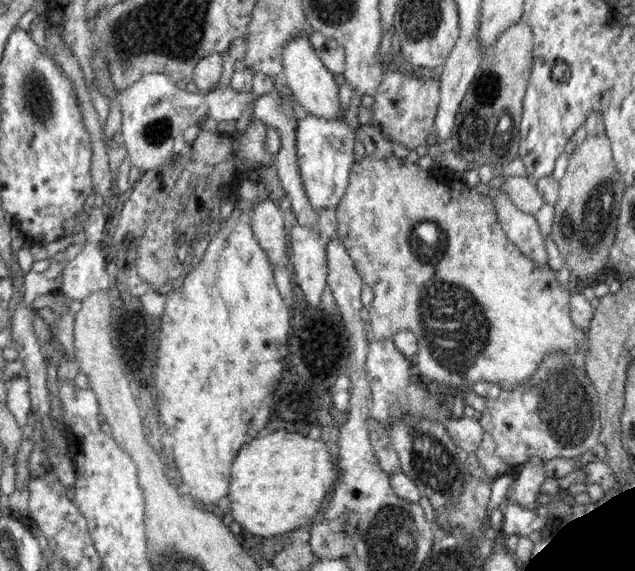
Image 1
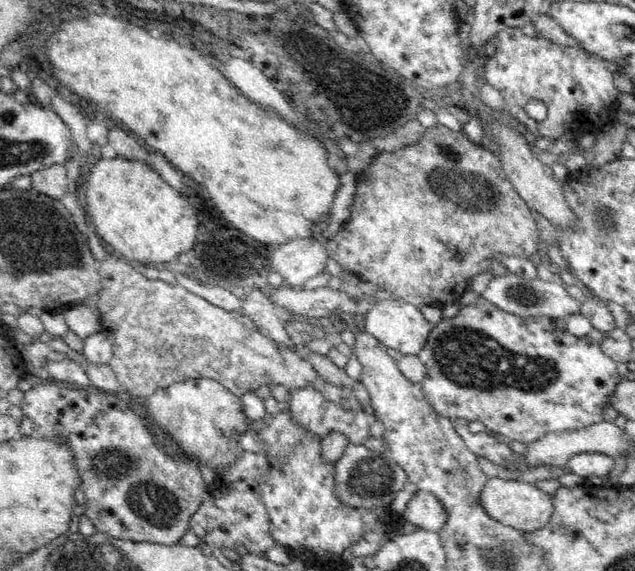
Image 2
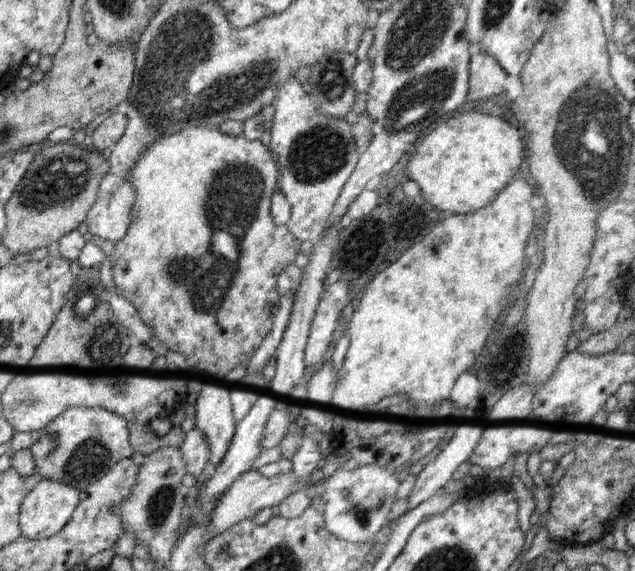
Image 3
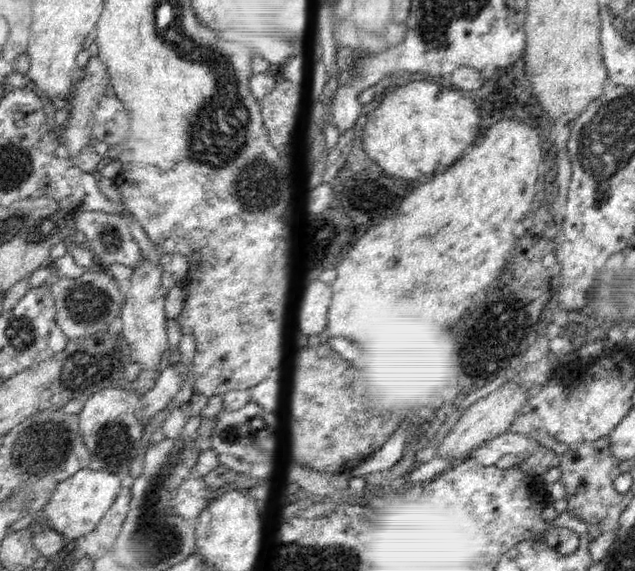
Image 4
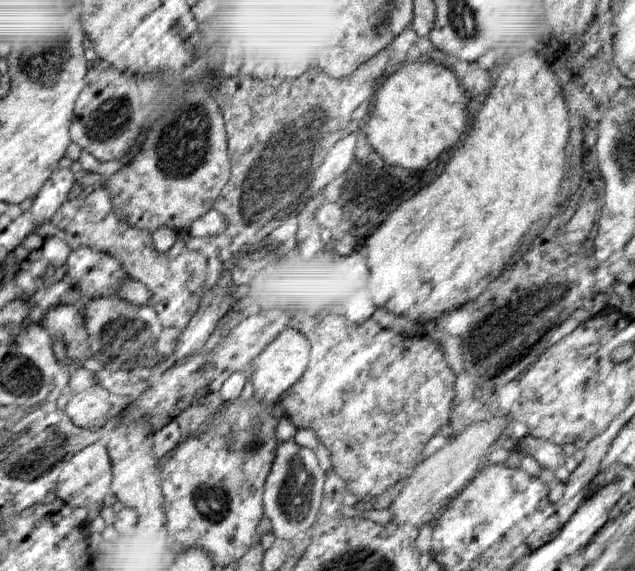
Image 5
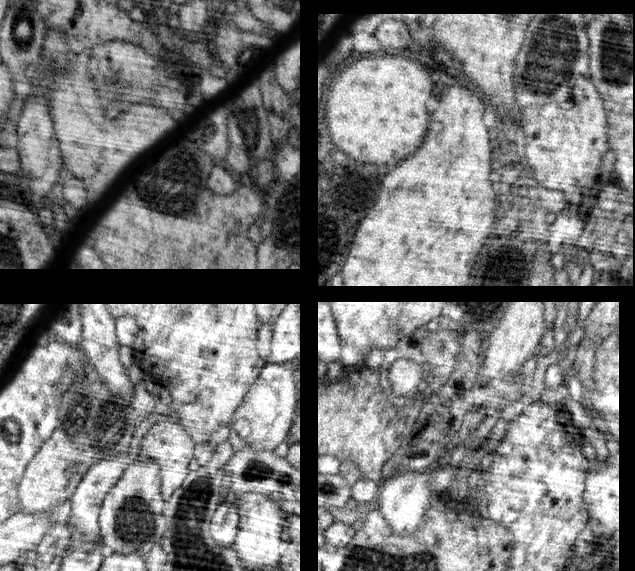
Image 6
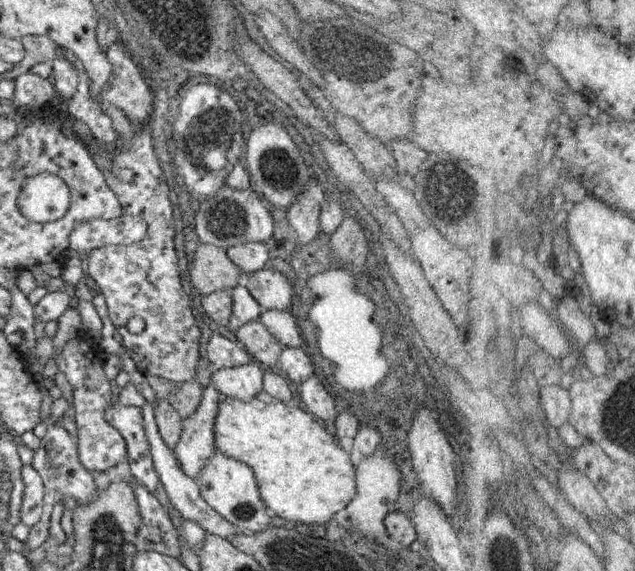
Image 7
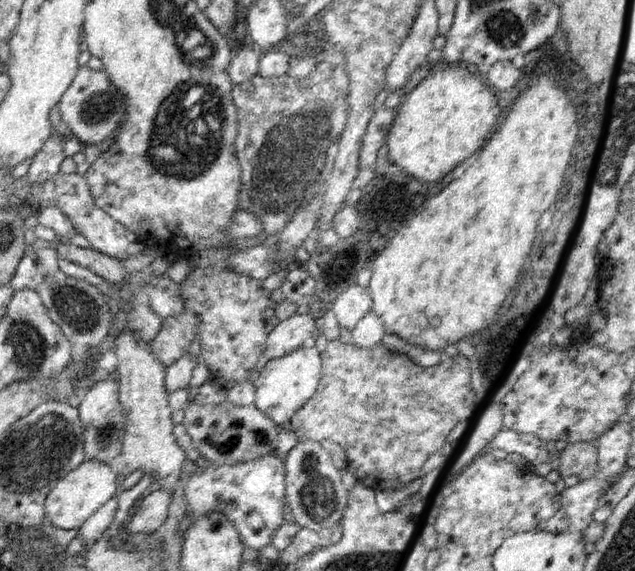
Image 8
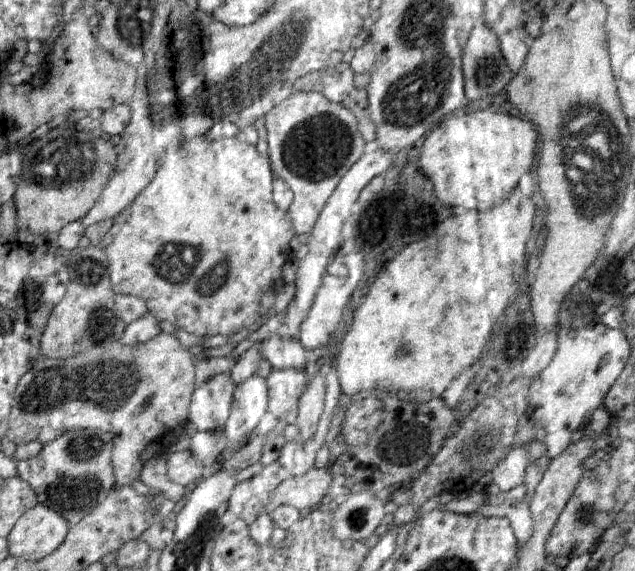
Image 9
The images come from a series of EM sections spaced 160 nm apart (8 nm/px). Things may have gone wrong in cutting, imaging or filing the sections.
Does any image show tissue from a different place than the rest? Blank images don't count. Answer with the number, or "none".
7

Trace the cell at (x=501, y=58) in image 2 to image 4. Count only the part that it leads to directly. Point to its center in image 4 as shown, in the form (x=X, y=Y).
(x=476, y=514)

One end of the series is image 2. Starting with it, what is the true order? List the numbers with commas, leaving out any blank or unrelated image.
2, 5, 8, 4, 6, 1, 3, 9

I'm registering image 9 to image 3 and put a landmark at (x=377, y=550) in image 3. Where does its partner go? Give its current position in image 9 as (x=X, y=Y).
(x=376, y=562)

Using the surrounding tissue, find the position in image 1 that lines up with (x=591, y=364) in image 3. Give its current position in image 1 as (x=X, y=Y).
(x=56, y=378)

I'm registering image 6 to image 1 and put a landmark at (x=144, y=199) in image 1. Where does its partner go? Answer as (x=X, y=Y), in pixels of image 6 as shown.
(x=440, y=429)

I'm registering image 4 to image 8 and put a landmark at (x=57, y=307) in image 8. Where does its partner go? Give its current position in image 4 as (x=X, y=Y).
(x=64, y=311)

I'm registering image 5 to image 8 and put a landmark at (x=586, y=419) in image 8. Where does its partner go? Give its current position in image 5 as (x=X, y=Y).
(x=600, y=414)

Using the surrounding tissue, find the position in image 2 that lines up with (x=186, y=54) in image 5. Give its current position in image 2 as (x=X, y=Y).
(x=77, y=428)

